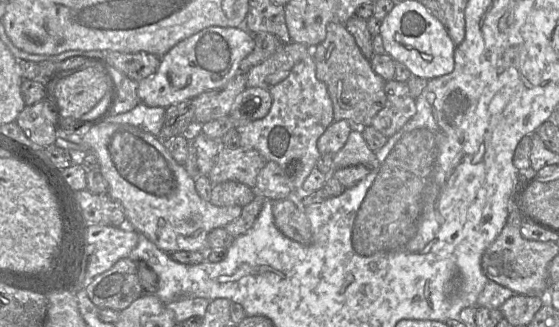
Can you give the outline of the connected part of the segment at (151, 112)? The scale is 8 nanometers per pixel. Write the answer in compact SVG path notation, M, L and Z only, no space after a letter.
M140 102L132 110L113 115L105 122L133 125L158 137L163 126L165 113L166 108L149 107Z

